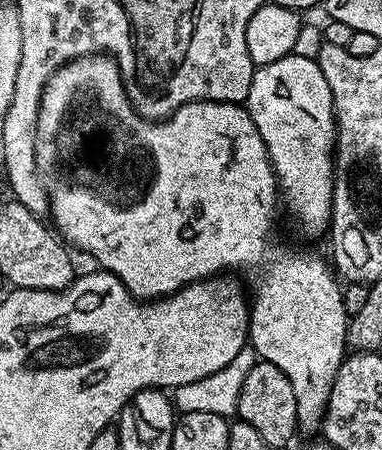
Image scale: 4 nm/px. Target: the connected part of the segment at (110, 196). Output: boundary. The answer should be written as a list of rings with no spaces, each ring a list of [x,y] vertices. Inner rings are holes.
[[[84,56],[68,61],[66,66],[58,67],[53,77],[42,83],[33,146],[36,151],[44,150],[47,154],[52,153],[51,158],[45,159],[43,166],[41,165],[41,174],[50,183],[47,186],[47,197],[49,199],[49,215],[51,214],[52,218],[50,221],[53,223],[54,229],[58,231],[63,241],[74,247],[76,251],[79,249],[84,250],[87,254],[92,254],[99,261],[96,263],[102,269],[117,275],[125,284],[128,292],[140,300],[165,298],[168,294],[176,294],[178,290],[189,284],[199,282],[203,278],[222,275],[224,272],[248,274],[246,285],[249,290],[249,285],[251,285],[252,291],[250,290],[250,293],[253,295],[249,344],[255,349],[256,355],[262,361],[277,364],[277,368],[281,368],[281,372],[285,372],[285,376],[289,376],[289,384],[293,384],[293,396],[297,396],[299,430],[307,434],[313,433],[314,430],[318,431],[322,427],[323,417],[329,404],[329,392],[333,392],[337,372],[349,350],[347,345],[349,315],[343,299],[343,286],[336,271],[329,265],[328,259],[326,257],[323,259],[321,255],[314,254],[311,250],[298,250],[297,247],[290,246],[287,242],[278,242],[274,238],[275,209],[280,209],[281,191],[279,179],[275,177],[275,170],[271,167],[265,140],[261,140],[261,132],[257,132],[257,124],[253,124],[249,112],[235,100],[190,102],[175,109],[171,115],[162,120],[142,118],[133,108],[132,102],[127,99],[123,81],[119,65],[116,64],[114,58],[110,56]],[[75,73],[77,73],[77,78],[81,81],[82,86],[95,90],[95,94],[82,94],[79,90],[75,90],[71,94],[71,74]]]

